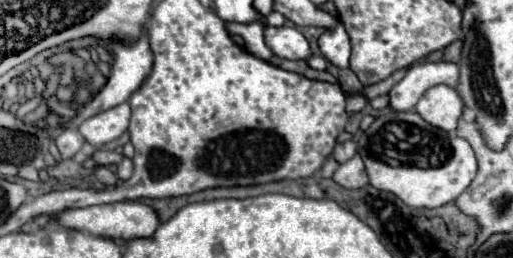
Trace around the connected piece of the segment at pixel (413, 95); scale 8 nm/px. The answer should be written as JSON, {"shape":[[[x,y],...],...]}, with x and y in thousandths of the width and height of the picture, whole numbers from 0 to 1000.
{"shape":[[[832,236],[805,252],[797,283],[762,345],[762,415],[770,430],[801,430],[821,368],[856,322],[887,337],[895,306],[895,252],[879,236]]]}

